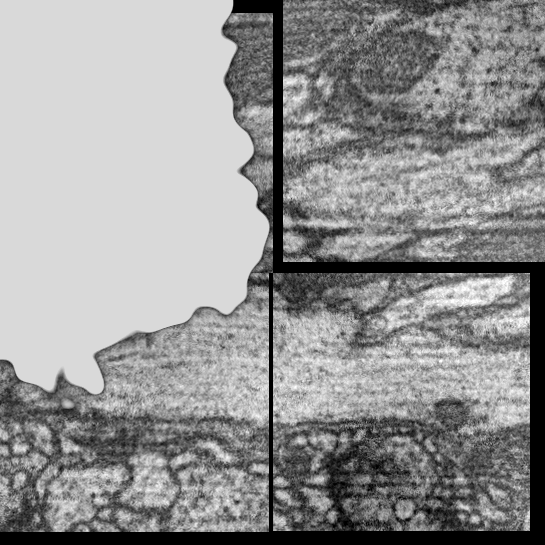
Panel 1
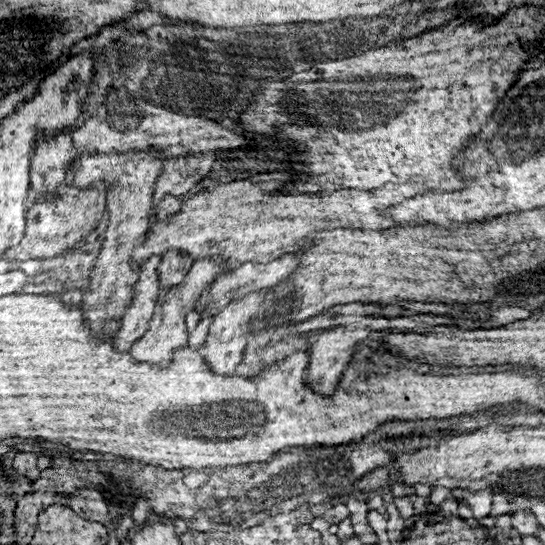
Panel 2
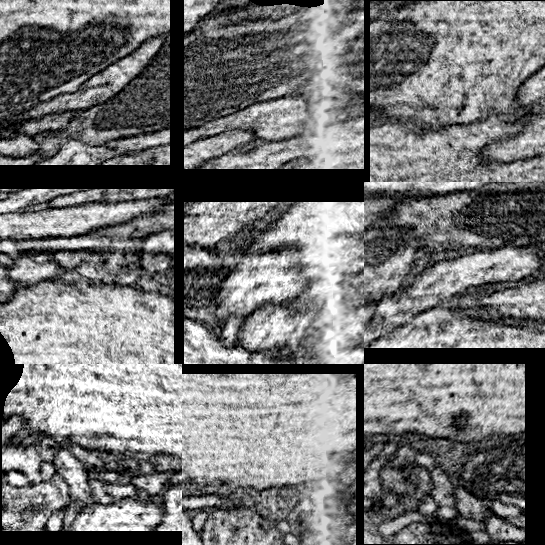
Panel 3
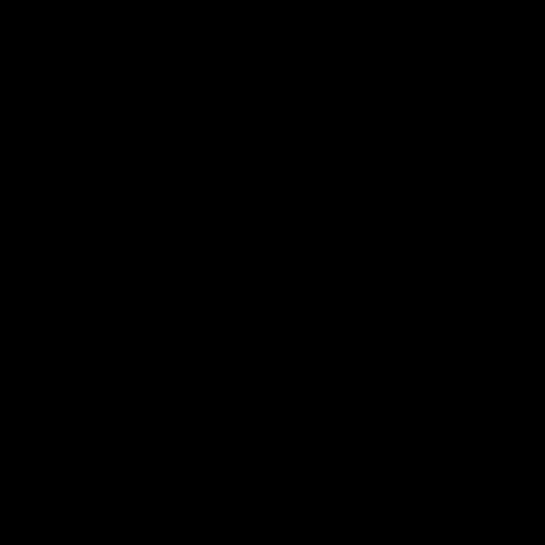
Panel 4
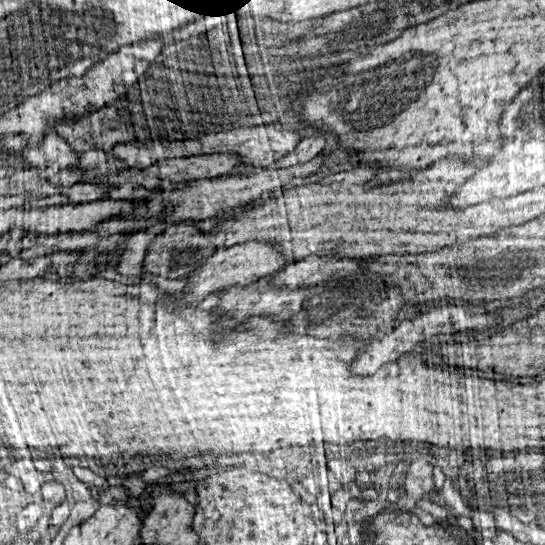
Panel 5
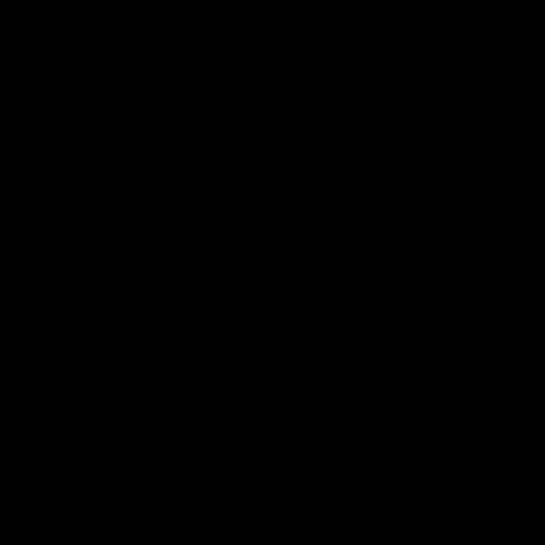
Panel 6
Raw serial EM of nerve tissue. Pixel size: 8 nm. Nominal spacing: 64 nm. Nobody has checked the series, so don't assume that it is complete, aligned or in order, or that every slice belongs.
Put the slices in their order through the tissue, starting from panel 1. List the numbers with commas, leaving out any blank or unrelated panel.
1, 3, 5, 2

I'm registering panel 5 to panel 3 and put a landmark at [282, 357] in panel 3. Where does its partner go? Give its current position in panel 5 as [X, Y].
[285, 312]

